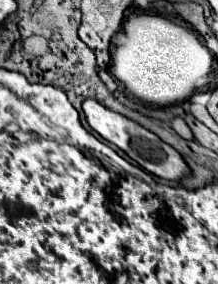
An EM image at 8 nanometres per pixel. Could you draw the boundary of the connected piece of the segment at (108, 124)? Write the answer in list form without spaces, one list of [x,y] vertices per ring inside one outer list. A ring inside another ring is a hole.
[[[84,99],[84,101],[82,101],[82,111],[84,111],[84,115],[86,115],[88,125],[90,125],[96,133],[100,133],[108,143],[120,147],[120,149],[122,149],[132,161],[136,161],[144,171],[148,171],[148,173],[152,173],[152,175],[156,175],[156,177],[160,177],[160,179],[174,179],[174,181],[186,175],[188,169],[186,169],[186,163],[184,163],[182,155],[180,155],[174,147],[170,147],[168,143],[164,143],[158,135],[154,135],[152,131],[148,131],[148,129],[144,129],[142,125],[138,125],[136,121],[132,121],[132,119],[128,119],[128,117],[124,117],[124,115],[120,115],[120,113],[116,113],[116,111],[112,111],[112,109],[108,109],[108,107],[104,107],[104,105],[98,103],[96,99]]]

